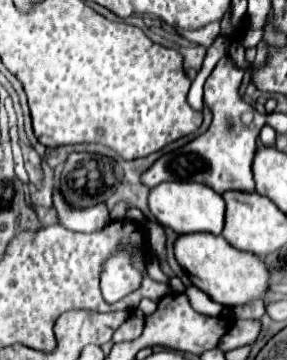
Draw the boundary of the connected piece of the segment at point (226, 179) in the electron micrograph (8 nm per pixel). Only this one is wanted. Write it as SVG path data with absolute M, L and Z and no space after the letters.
M224 56L204 84L204 104L214 108L214 122L206 134L188 142L172 154L164 154L158 158L148 172L142 174L142 182L146 186L158 186L166 180L178 182L200 182L216 190L218 194L238 190L238 192L254 192L252 178L252 162L256 154L256 136L262 126L268 124L268 116L260 114L254 106L244 102L240 96L240 84L244 78L244 70L238 68L230 56Z

